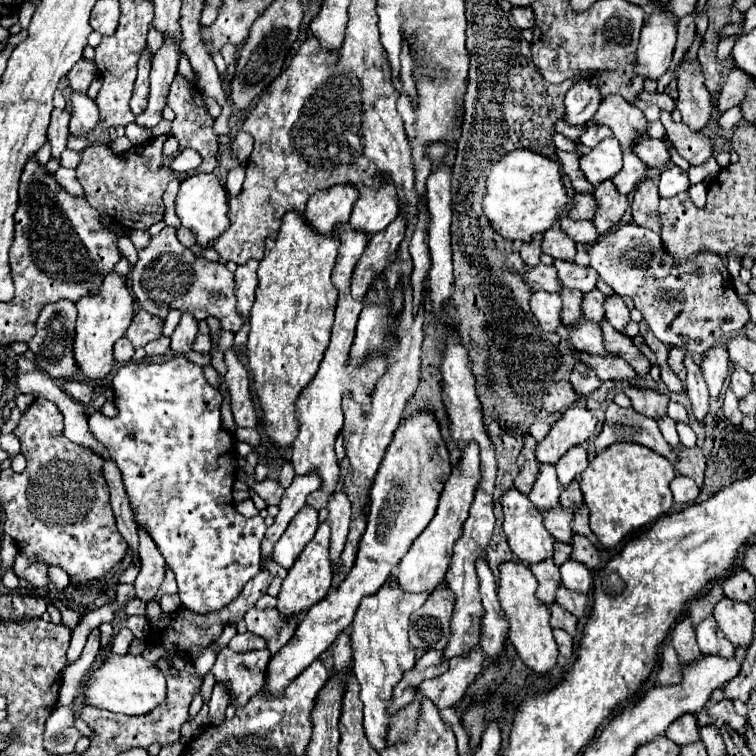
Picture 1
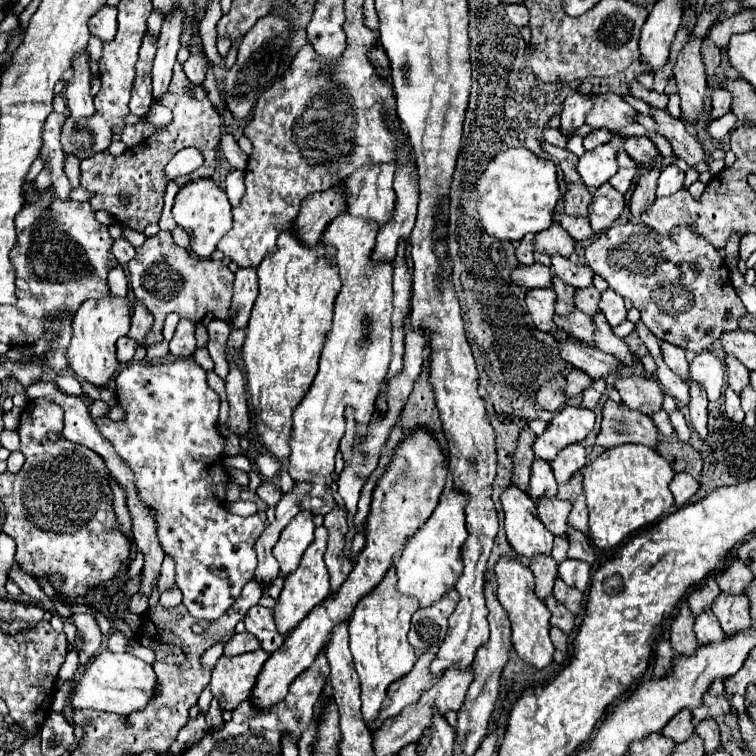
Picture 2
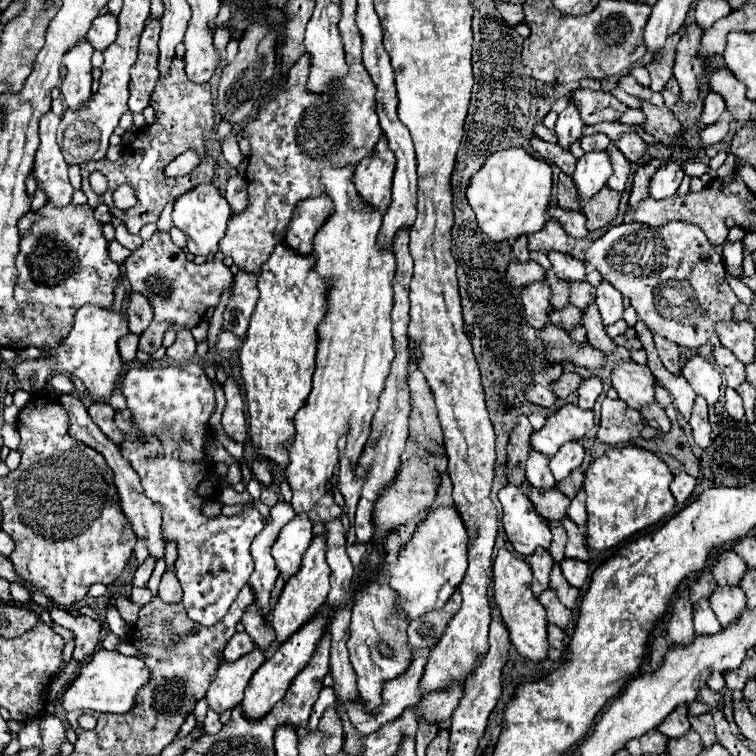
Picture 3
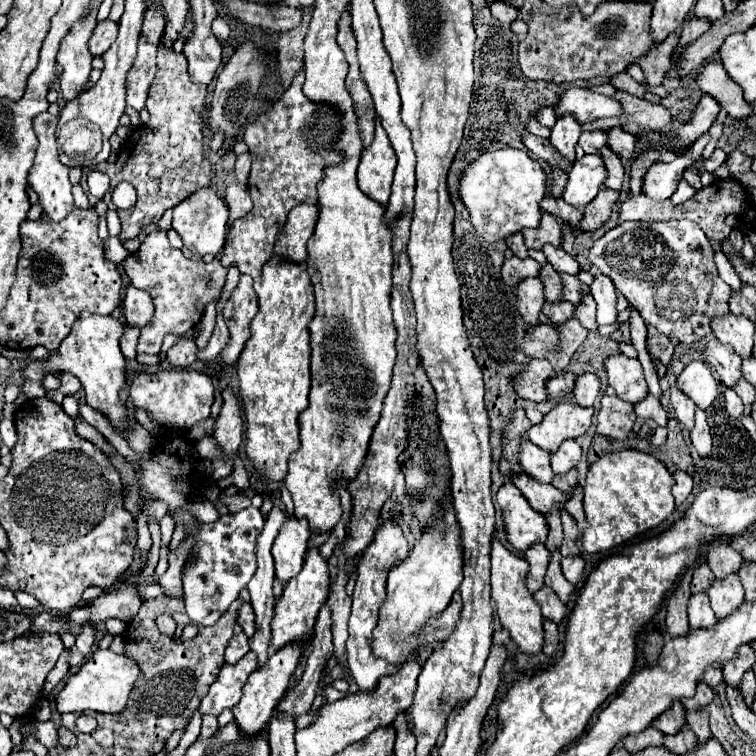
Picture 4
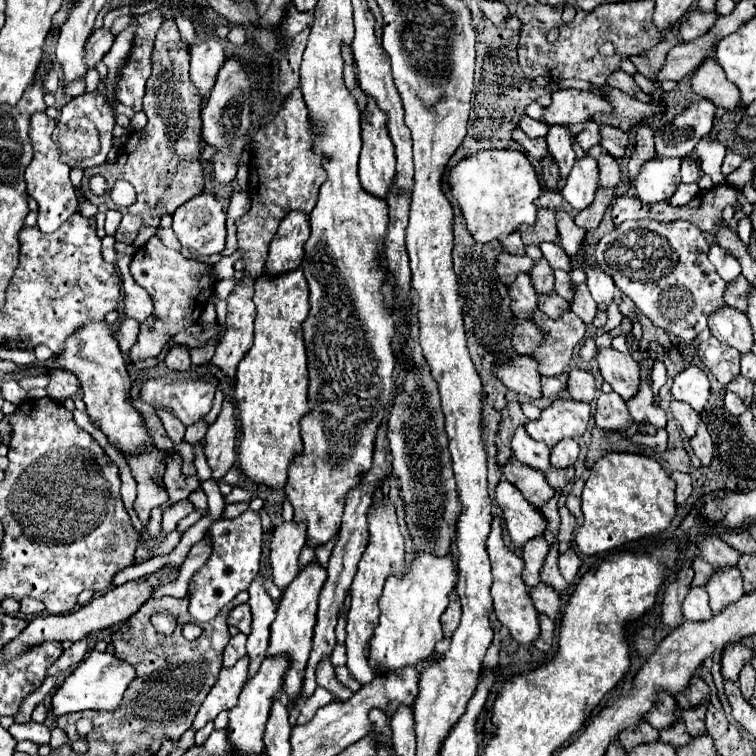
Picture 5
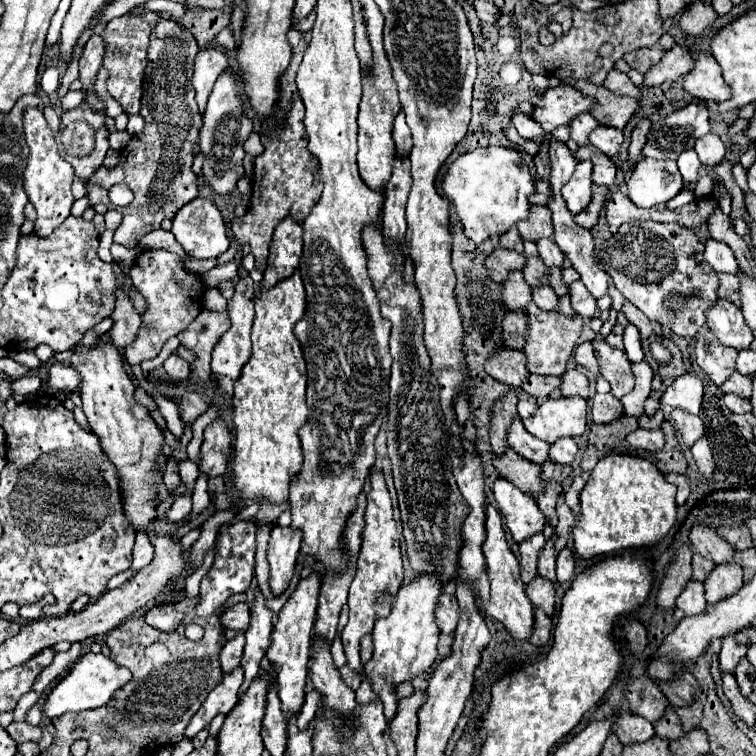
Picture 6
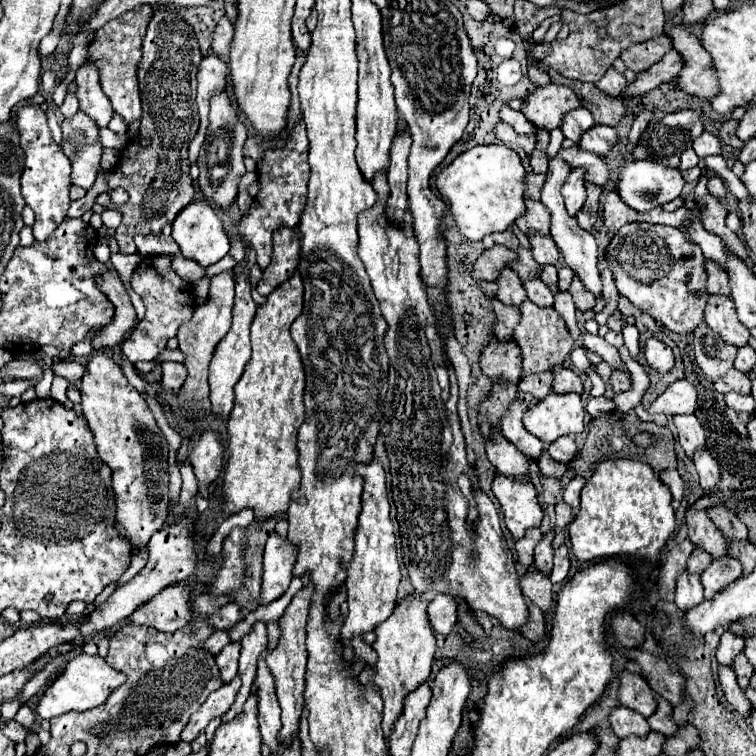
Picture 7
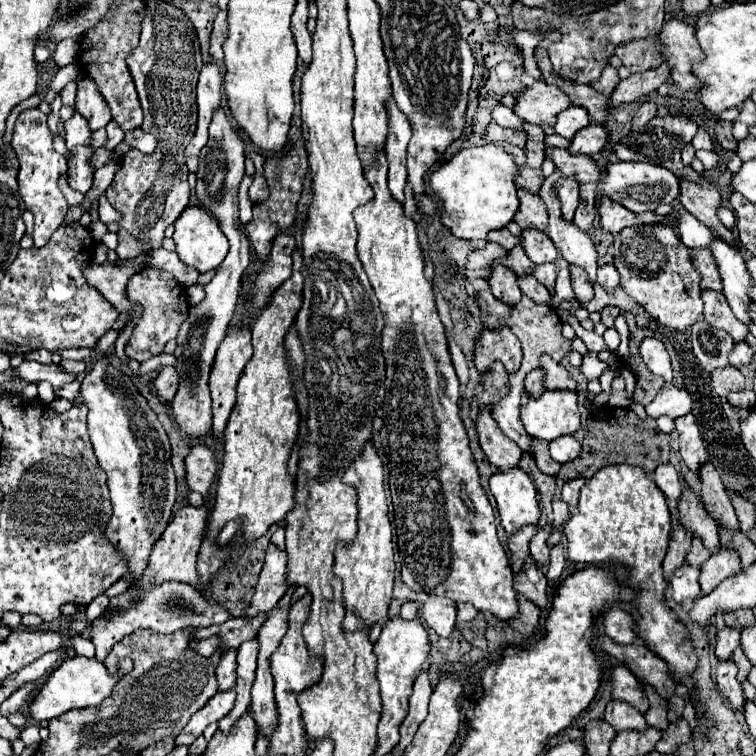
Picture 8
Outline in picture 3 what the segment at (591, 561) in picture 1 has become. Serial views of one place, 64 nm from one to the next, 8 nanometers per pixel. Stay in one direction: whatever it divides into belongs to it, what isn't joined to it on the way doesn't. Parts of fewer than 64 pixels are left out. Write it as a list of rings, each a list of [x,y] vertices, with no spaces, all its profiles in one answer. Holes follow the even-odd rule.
[[[564,516],[562,526],[566,528],[568,542],[566,542],[566,558],[578,558],[578,560],[588,560],[588,548],[586,548],[586,536],[580,532],[576,524],[568,516]]]

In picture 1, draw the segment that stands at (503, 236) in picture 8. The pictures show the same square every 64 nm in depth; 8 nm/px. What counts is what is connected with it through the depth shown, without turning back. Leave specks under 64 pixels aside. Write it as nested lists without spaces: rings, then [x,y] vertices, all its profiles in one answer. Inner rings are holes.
[[[542,234],[540,236],[536,236],[536,238],[532,238],[530,242],[524,242],[522,246],[520,246],[520,258],[524,260],[524,264],[526,266],[536,266],[536,264],[540,264],[540,254],[542,254],[542,250],[540,250],[540,240],[542,240]]]

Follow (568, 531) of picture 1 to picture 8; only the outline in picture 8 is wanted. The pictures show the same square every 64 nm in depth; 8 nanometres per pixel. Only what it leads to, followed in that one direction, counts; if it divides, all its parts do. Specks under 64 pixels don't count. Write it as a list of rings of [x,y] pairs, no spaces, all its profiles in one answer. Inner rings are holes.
[[[482,408],[478,414],[476,432],[480,438],[480,448],[484,450],[490,464],[494,464],[498,470],[510,470],[518,466],[522,450],[516,442],[500,432],[488,408]]]

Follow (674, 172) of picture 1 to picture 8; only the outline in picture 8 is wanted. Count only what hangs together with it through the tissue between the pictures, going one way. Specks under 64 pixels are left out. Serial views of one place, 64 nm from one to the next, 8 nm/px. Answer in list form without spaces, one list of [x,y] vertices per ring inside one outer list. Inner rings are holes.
[[[610,162],[606,164],[604,178],[598,182],[598,194],[608,196],[610,200],[616,200],[624,208],[640,214],[640,212],[654,212],[660,204],[670,204],[678,198],[680,186],[678,178],[656,164],[646,162]]]

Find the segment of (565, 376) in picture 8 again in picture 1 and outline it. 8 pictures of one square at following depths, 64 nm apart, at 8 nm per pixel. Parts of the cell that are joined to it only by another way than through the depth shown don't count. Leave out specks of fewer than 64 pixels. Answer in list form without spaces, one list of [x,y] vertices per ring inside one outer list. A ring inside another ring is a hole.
[[[602,382],[602,386],[600,386],[596,392],[592,392],[590,396],[586,396],[586,406],[588,406],[588,410],[600,408],[602,402],[606,400],[608,392],[612,390],[612,386],[614,386],[614,382]]]

